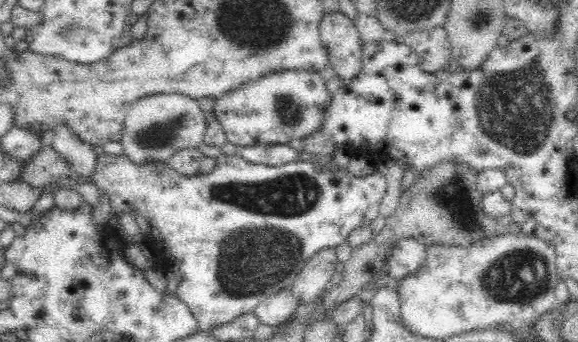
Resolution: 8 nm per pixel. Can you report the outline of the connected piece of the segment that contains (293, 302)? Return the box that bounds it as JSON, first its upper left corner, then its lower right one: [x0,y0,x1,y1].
[254,288,300,326]

